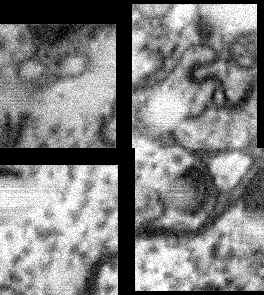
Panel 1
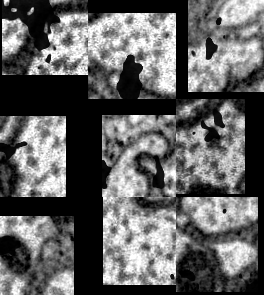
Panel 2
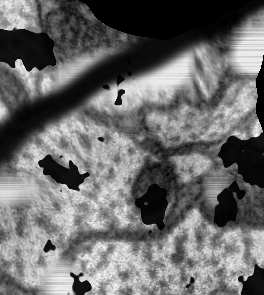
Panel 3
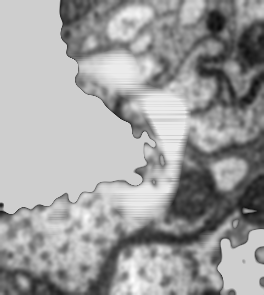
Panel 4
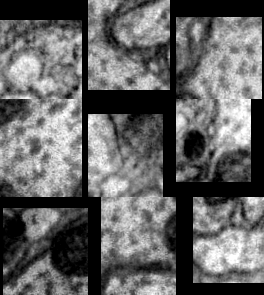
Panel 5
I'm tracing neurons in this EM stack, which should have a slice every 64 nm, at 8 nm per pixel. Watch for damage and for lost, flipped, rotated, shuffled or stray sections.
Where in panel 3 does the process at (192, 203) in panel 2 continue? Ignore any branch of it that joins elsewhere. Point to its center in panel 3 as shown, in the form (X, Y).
(185, 127)

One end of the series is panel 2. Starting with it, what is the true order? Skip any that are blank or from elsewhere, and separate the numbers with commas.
2, 3, 4, 1, 5

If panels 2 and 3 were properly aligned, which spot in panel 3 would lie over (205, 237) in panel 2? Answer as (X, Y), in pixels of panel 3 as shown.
(165, 149)

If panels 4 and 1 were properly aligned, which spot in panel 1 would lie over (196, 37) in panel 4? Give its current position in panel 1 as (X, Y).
(188, 40)

